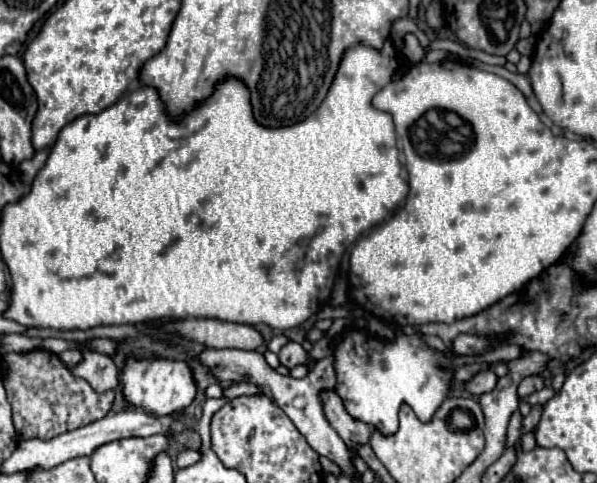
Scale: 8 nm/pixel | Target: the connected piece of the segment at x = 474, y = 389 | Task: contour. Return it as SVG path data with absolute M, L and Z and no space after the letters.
M481 370L481 372L477 372L477 374L465 384L465 388L467 388L467 392L479 396L479 394L483 394L483 392L493 390L493 388L495 388L495 382L497 382L497 376L495 376L491 370Z

